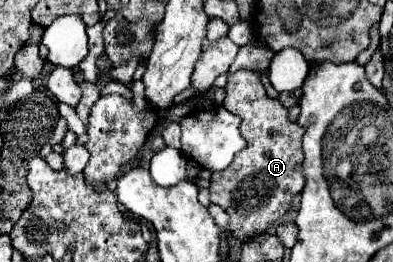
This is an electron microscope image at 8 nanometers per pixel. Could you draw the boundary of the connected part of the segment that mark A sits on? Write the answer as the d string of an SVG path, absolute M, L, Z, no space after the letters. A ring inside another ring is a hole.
M240 69L230 73L224 89L224 107L242 117L240 133L248 145L234 157L228 169L212 173L210 199L230 215L230 235L246 243L246 239L264 233L274 221L278 221L288 211L292 197L302 191L304 155L300 143L304 127L288 119L288 109L278 99L266 97L264 85L256 71Z

